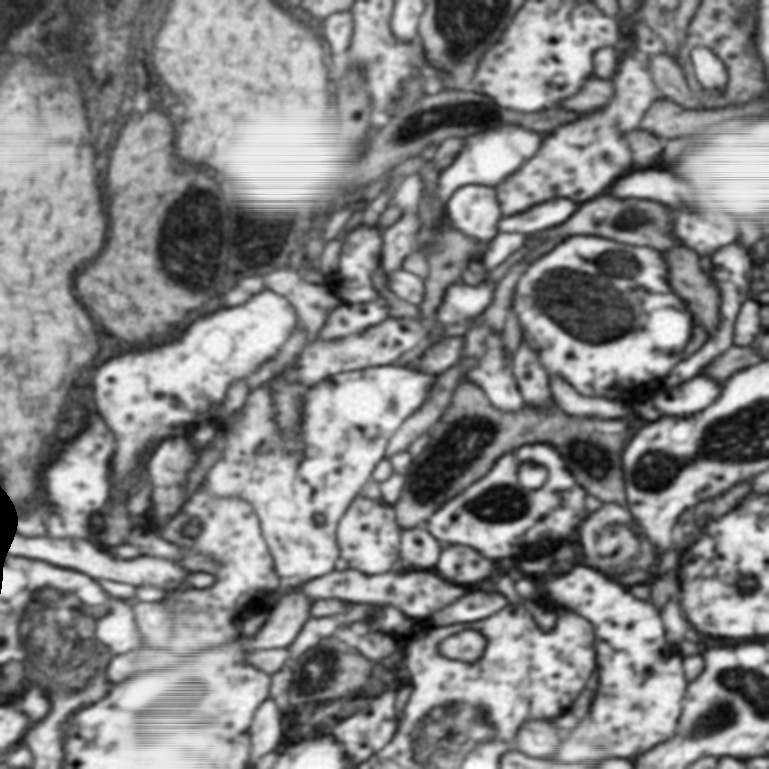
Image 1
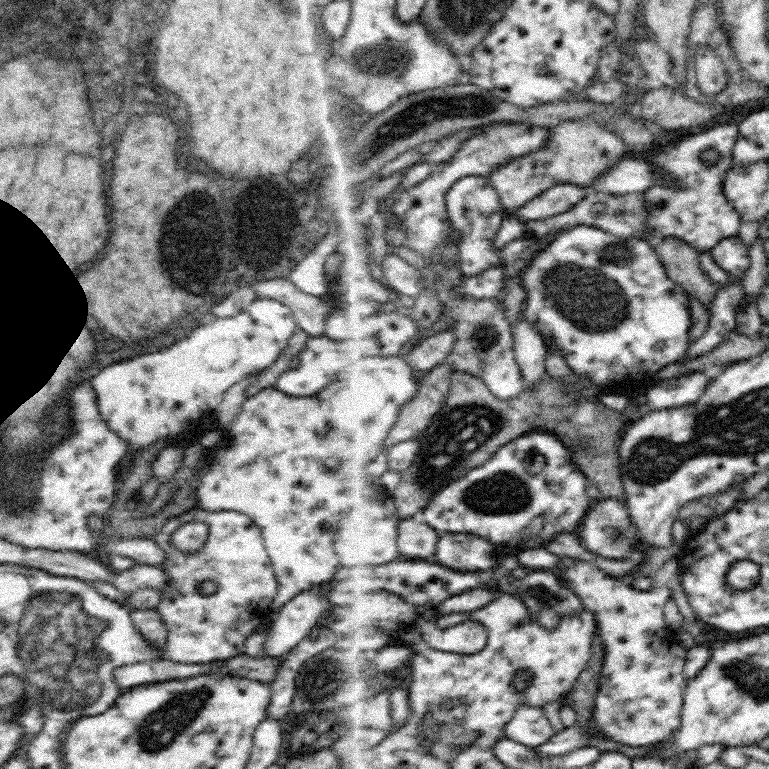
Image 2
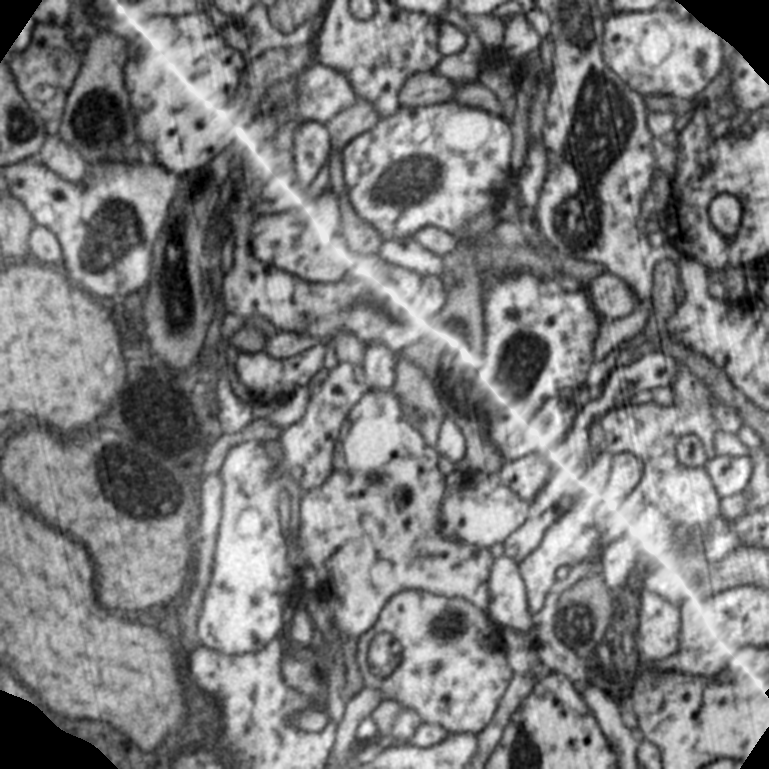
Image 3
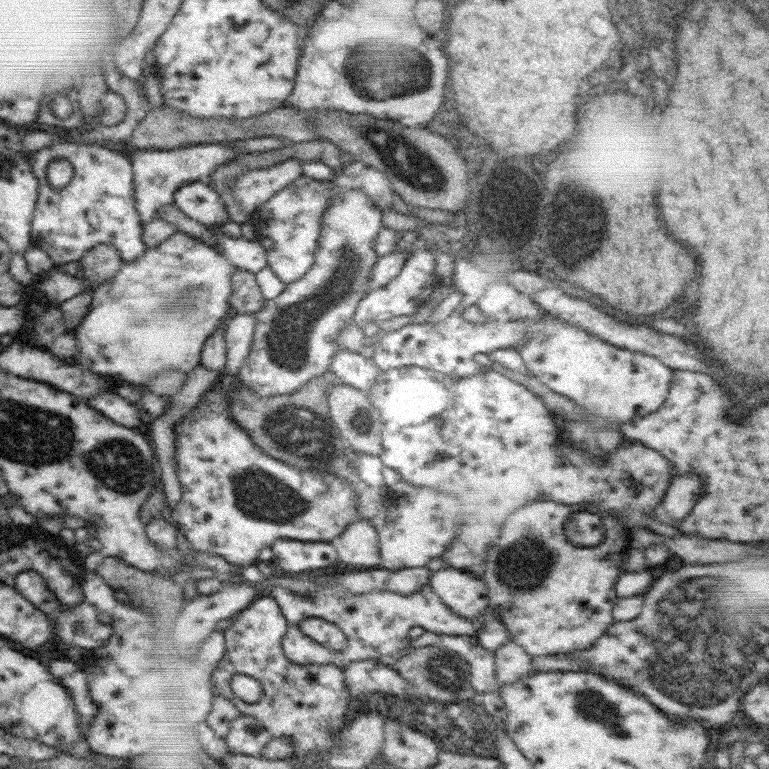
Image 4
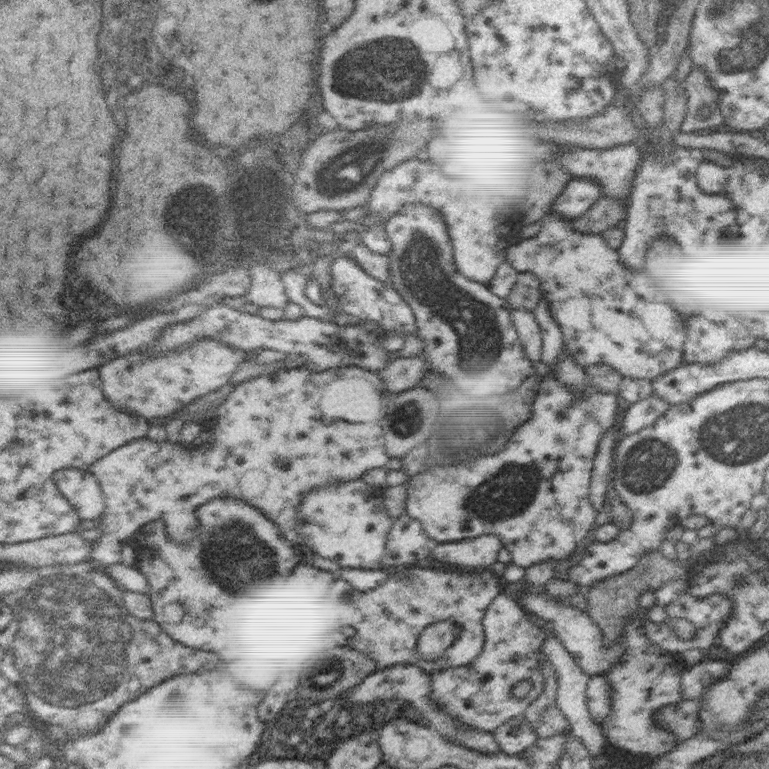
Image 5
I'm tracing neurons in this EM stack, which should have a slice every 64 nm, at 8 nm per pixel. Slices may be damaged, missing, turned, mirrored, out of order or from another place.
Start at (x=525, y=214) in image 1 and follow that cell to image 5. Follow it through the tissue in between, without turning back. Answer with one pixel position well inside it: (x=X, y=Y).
(x=580, y=195)

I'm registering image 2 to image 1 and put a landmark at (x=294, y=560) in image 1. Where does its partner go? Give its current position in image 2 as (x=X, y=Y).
(x=295, y=569)

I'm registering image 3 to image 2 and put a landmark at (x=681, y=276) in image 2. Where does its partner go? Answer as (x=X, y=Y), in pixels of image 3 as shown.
(x=443, y=93)

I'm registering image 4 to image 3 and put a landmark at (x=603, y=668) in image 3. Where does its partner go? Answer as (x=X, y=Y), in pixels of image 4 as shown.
(x=470, y=719)

